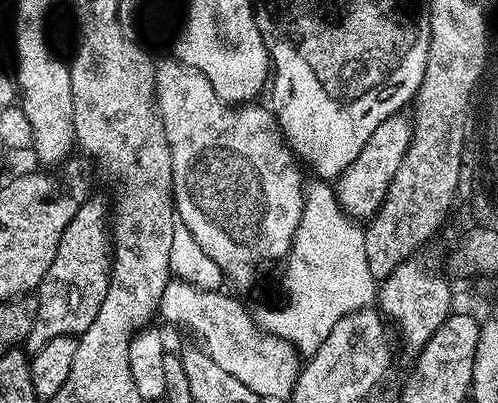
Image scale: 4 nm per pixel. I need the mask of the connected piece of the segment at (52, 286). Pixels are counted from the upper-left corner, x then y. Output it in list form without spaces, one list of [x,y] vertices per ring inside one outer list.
[[[101,195],[86,198],[81,208],[71,217],[71,225],[63,229],[59,245],[55,249],[55,261],[45,274],[45,280],[35,292],[38,311],[35,313],[34,325],[24,340],[24,346],[30,352],[43,349],[47,341],[54,337],[71,335],[79,337],[95,321],[99,305],[109,288],[109,268],[111,266],[111,231],[107,220],[111,207]]]

